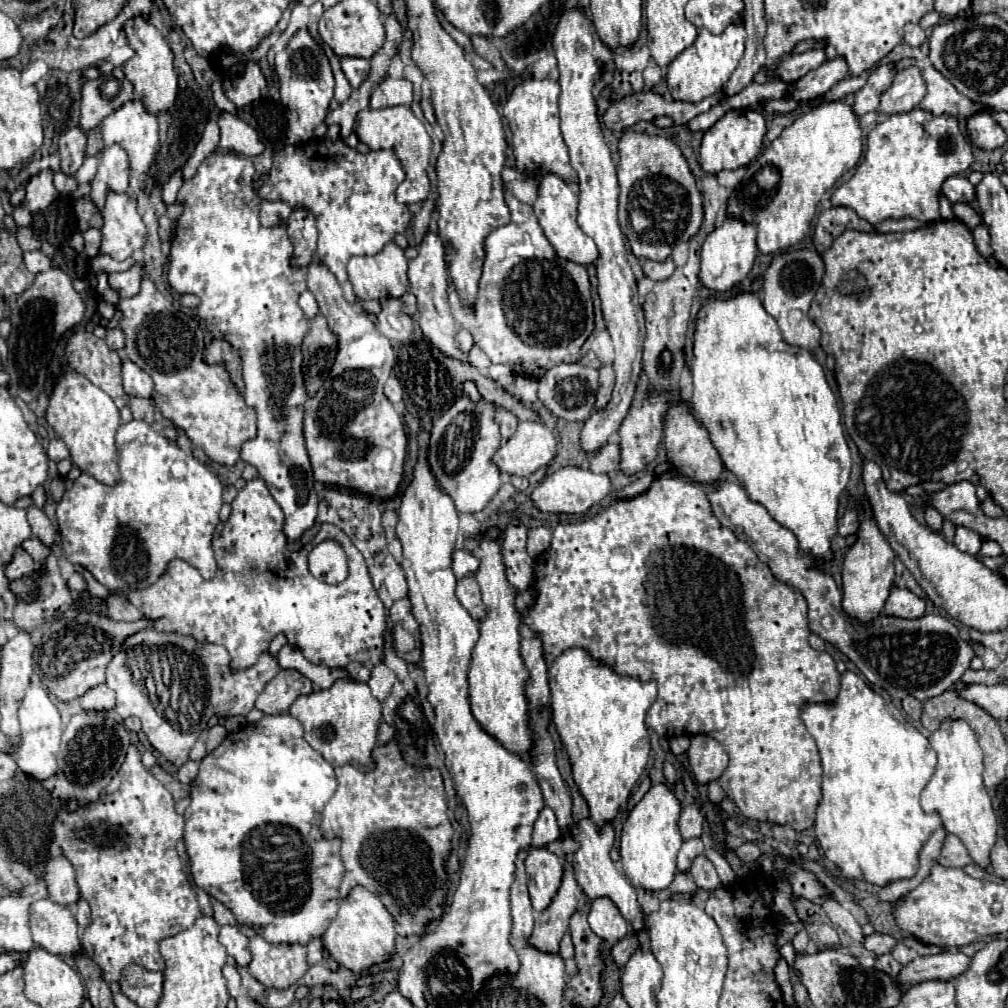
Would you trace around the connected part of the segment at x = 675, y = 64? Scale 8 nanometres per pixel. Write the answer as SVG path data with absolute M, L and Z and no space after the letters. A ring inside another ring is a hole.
M733 22L731 26L727 26L721 34L711 34L709 30L701 28L695 44L685 52L681 52L669 66L667 86L671 96L683 102L701 102L707 96L721 90L743 56L745 40L747 40L747 32L745 32L745 26L739 22Z

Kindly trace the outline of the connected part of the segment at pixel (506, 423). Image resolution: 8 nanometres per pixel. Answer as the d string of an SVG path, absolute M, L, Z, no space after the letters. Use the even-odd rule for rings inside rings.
M497 408L497 424L499 424L499 428L501 428L503 440L507 440L507 438L513 436L513 432L515 432L515 428L517 428L517 422L519 422L517 416L513 416L509 410Z

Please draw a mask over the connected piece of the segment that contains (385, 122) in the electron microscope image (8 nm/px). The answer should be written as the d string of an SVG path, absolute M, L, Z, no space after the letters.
M393 106L393 108L381 108L381 110L365 108L357 114L355 122L357 122L355 134L359 136L361 142L369 146L369 150L389 150L397 156L397 160L401 160L405 168L405 180L397 186L397 200L401 204L423 202L429 194L427 166L429 166L429 154L431 154L431 138L423 122L415 118L409 106Z

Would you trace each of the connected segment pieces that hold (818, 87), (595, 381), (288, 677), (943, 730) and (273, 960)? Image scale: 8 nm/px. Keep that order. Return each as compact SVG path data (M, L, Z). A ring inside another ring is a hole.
M843 58L827 60L821 64L821 68L815 68L813 72L807 72L803 78L793 82L787 90L787 96L797 102L811 102L823 94L827 94L839 80L843 80L847 74L847 64Z
M557 364L539 380L539 400L557 416L569 422L583 422L595 408L595 396L599 388L599 372L583 364ZM573 384L573 386L571 386ZM573 388L573 390L571 390Z
M281 670L259 694L255 700L255 708L263 714L281 714L287 712L297 696L311 694L313 684L295 670Z
M947 720L929 736L937 752L937 770L921 792L921 808L927 814L939 814L949 834L955 834L967 848L979 868L989 868L989 852L995 844L997 816L983 786L983 752L975 732L963 720Z
M257 934L249 940L249 950L253 960L247 968L267 988L287 988L309 968L303 944L271 944Z

